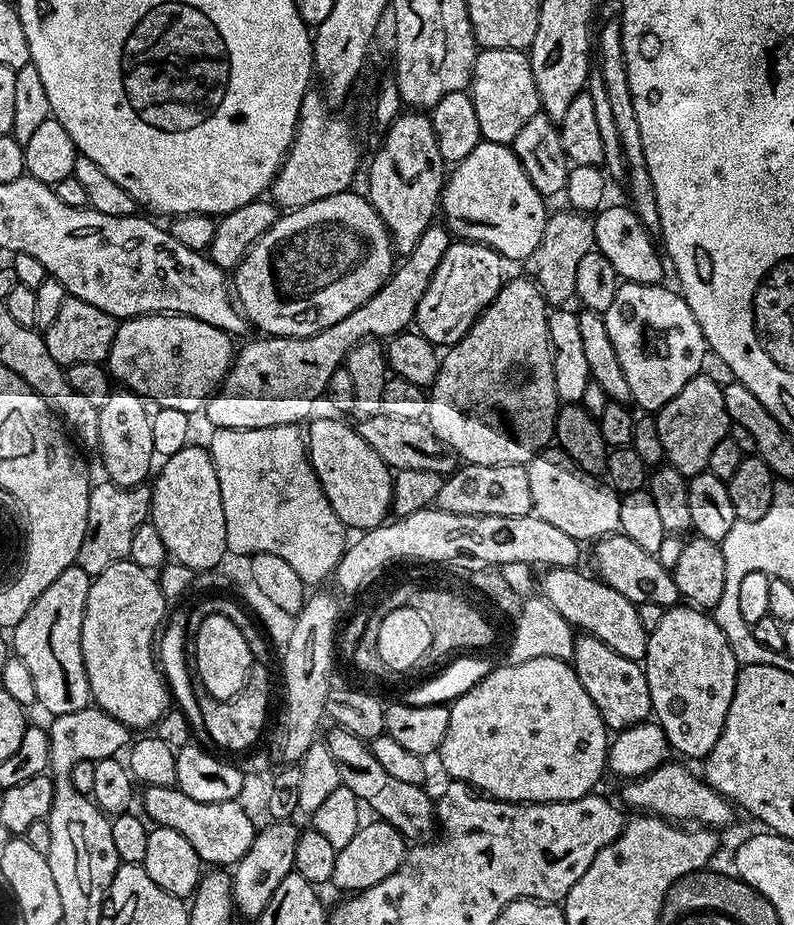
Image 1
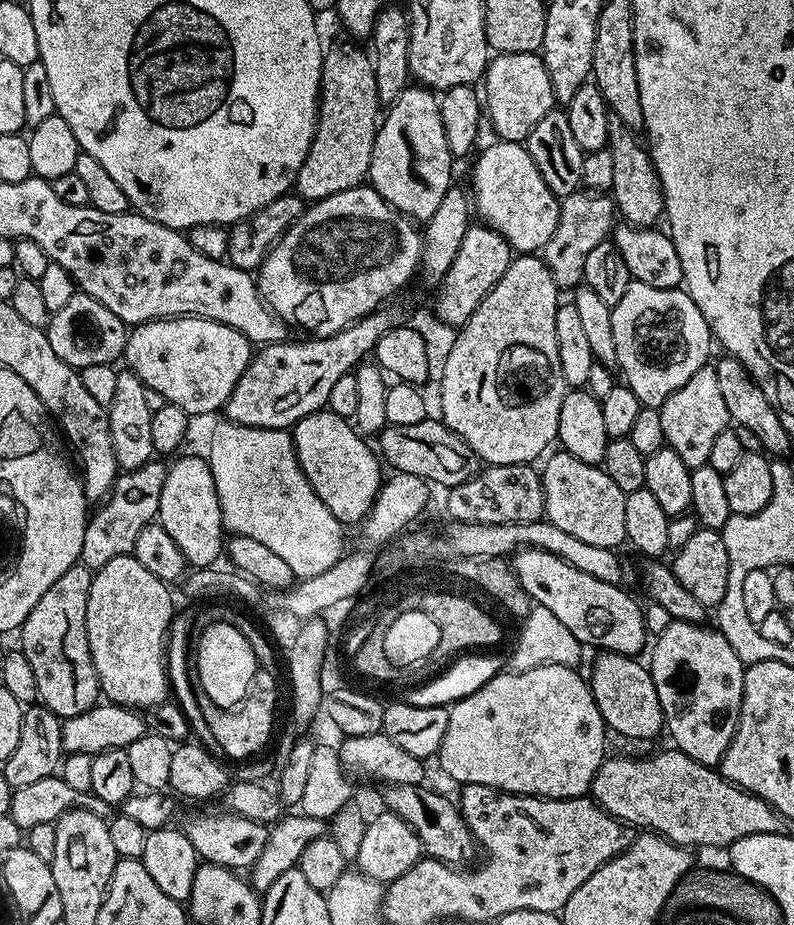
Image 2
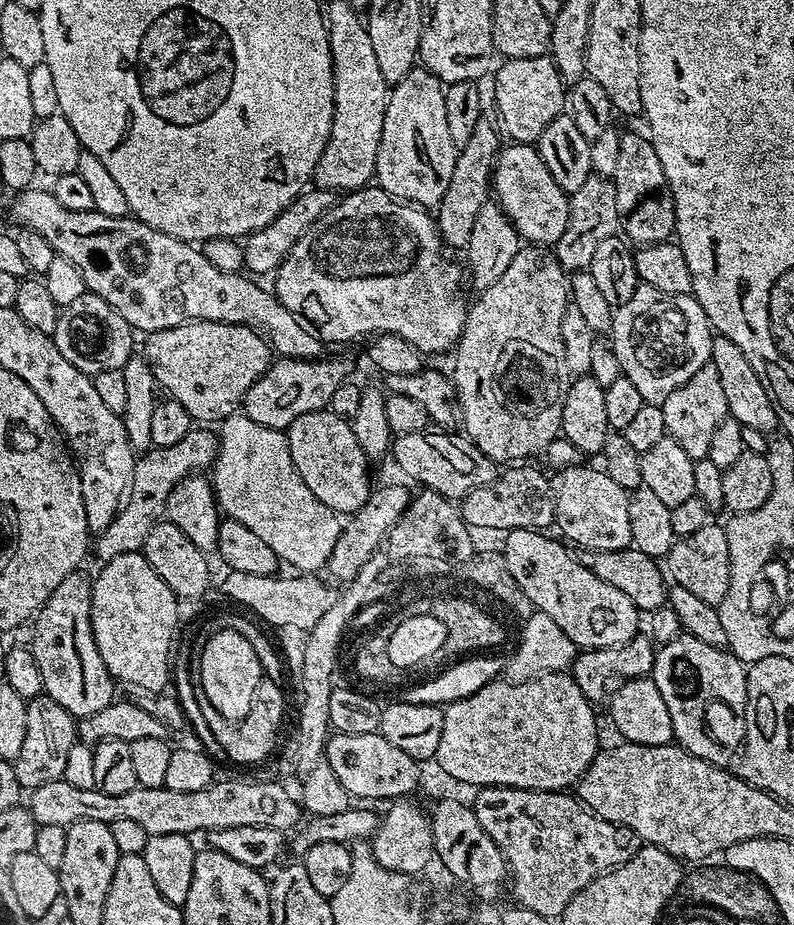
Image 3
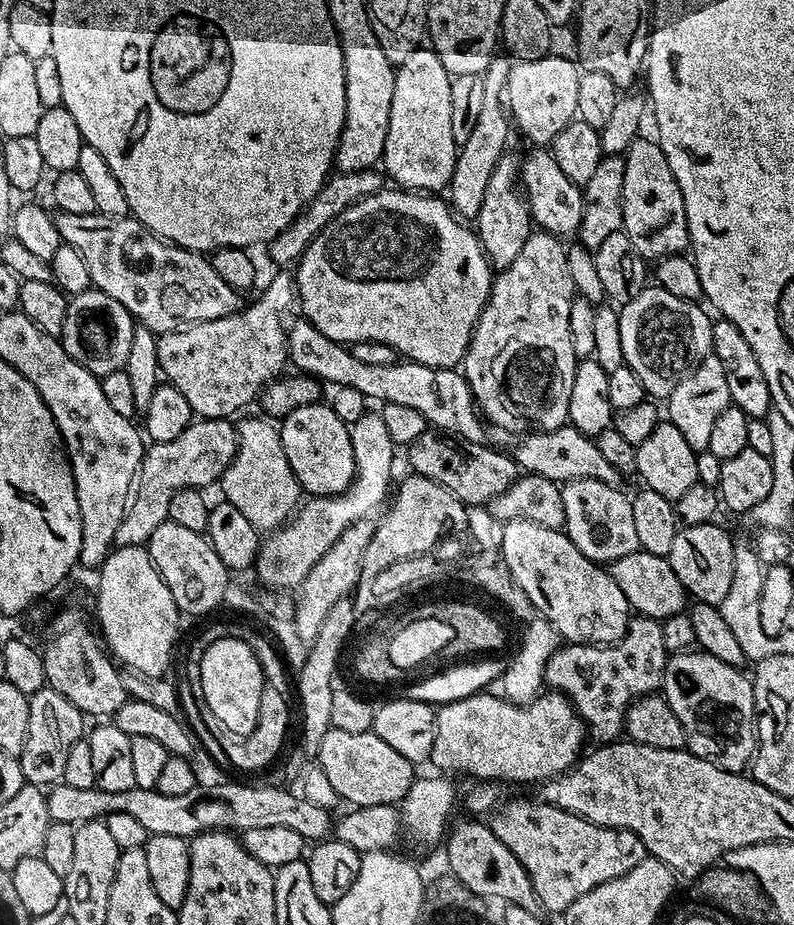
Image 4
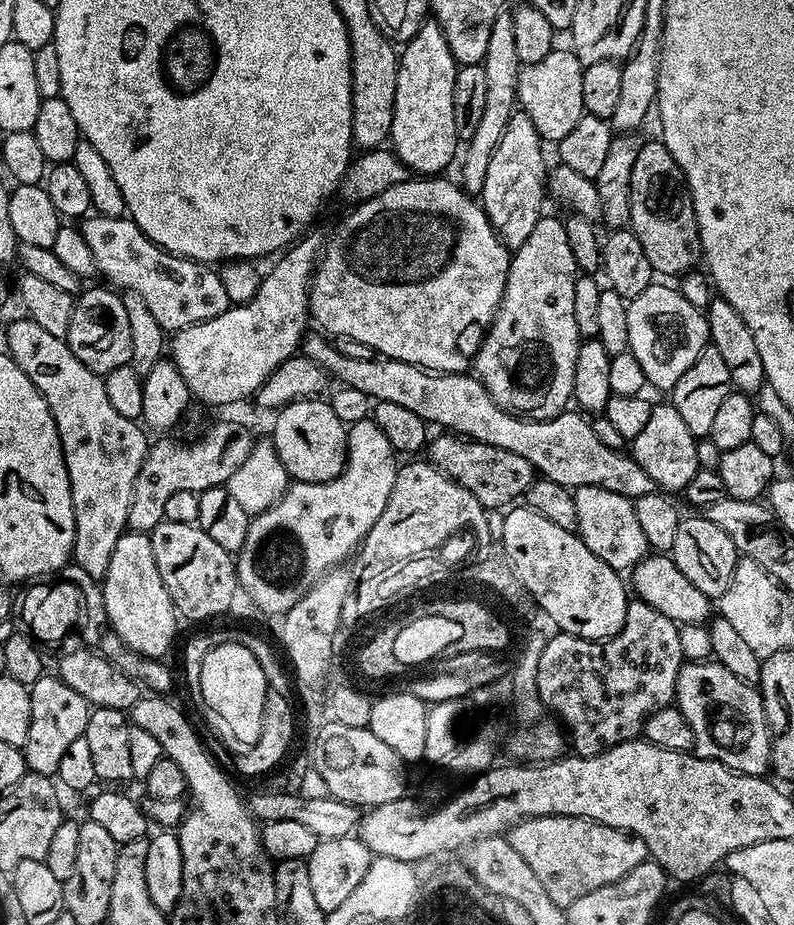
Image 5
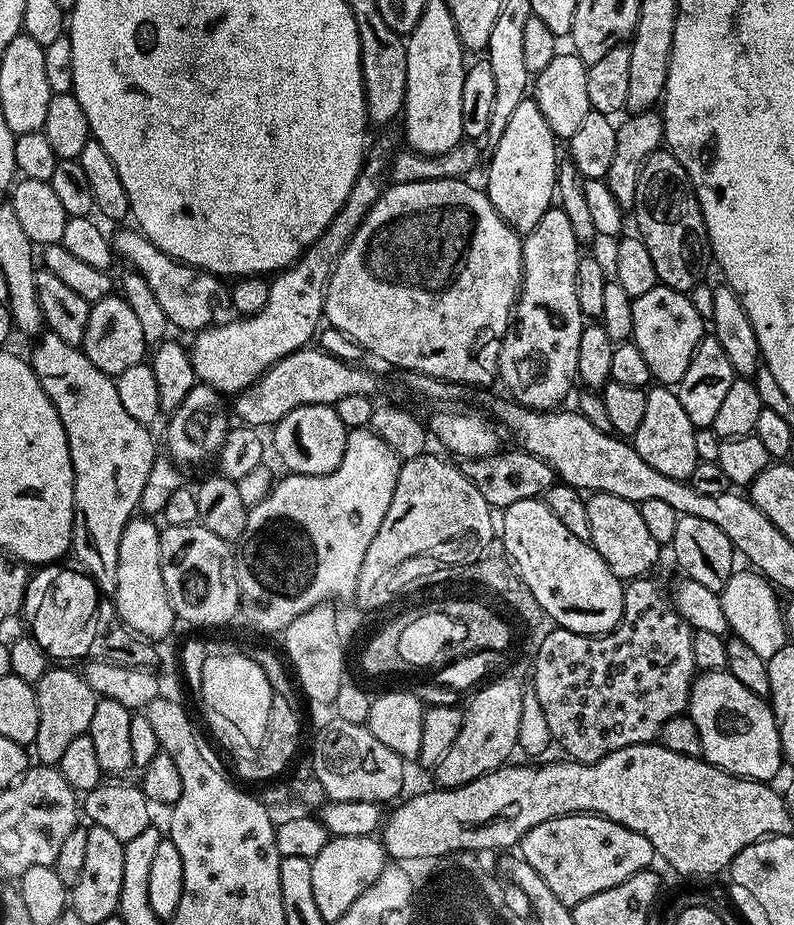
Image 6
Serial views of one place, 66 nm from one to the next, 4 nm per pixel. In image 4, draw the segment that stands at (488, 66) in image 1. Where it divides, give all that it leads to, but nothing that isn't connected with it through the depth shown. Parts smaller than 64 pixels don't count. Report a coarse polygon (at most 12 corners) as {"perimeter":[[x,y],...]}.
{"perimeter":[[575,59],[509,63],[503,97],[532,146],[577,119]]}

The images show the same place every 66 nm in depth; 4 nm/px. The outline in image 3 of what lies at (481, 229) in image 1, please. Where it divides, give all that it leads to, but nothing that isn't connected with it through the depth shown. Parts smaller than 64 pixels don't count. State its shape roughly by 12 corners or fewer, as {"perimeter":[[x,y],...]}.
{"perimeter":[[532,144],[501,147],[495,203],[521,241],[555,246],[569,193]]}

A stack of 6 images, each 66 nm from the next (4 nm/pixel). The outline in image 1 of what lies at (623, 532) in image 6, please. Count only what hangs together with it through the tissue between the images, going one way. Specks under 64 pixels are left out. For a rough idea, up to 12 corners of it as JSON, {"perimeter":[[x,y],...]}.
{"perimeter":[[563,451],[526,465],[531,511],[581,542],[619,533],[620,496]]}

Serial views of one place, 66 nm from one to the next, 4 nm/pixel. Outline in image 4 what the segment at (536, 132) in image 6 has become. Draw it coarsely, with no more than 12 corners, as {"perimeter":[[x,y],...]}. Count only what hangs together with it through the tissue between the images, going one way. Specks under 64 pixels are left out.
{"perimeter":[[505,154],[474,218],[489,264],[508,268],[534,231]]}

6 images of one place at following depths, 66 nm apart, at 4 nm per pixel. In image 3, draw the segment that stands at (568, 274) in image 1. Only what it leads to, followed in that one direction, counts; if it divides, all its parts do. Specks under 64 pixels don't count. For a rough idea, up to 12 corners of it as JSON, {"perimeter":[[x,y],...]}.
{"perimeter":[[589,176],[569,195],[554,246],[568,274],[587,270],[594,250],[617,235],[611,179]]}

